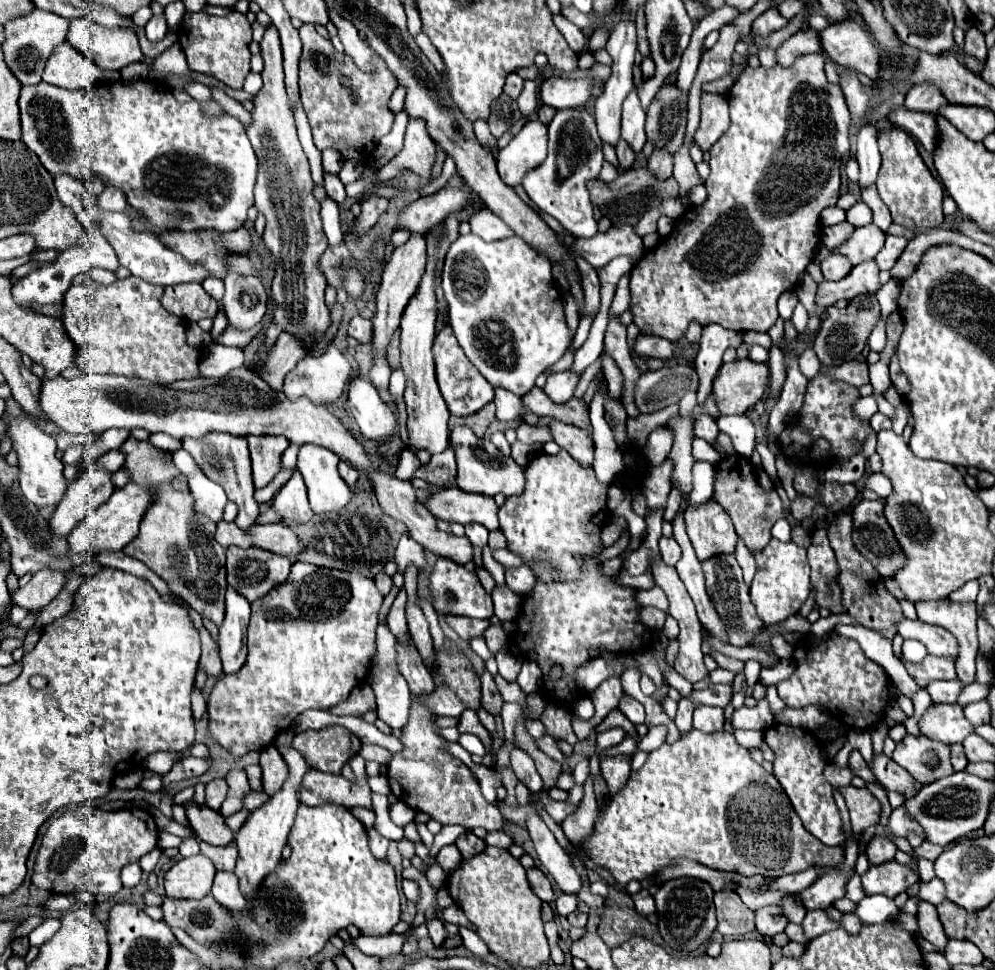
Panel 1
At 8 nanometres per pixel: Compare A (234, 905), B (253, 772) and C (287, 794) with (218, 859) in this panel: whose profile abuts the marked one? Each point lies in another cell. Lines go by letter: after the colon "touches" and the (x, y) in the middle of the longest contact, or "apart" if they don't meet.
A: touches (224, 871)
B: apart
C: touches (237, 855)

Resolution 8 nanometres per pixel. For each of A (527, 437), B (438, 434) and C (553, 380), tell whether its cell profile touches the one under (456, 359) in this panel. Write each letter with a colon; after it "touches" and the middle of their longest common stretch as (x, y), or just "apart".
A: apart
B: touches (436, 378)
C: apart

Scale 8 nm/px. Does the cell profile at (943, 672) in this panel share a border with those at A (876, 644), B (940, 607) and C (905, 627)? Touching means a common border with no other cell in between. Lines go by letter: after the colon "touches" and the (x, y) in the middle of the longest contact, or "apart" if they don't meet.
A: touches (908, 673)
B: touches (955, 669)
C: touches (941, 657)

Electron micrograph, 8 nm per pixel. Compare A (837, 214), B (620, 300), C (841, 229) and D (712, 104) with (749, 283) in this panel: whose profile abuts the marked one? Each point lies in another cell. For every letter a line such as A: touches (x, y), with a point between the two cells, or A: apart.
A: touches (821, 213)
B: touches (629, 291)
C: touches (820, 234)
D: touches (727, 127)

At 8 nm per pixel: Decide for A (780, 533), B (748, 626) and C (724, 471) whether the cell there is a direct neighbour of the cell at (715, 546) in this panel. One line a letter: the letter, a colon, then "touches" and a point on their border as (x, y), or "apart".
A: apart
B: touches (717, 554)
C: touches (729, 515)

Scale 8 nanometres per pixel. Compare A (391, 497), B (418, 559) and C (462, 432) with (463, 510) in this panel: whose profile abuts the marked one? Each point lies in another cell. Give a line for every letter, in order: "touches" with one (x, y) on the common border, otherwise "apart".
A: touches (428, 510)
B: apart
C: touches (472, 492)

